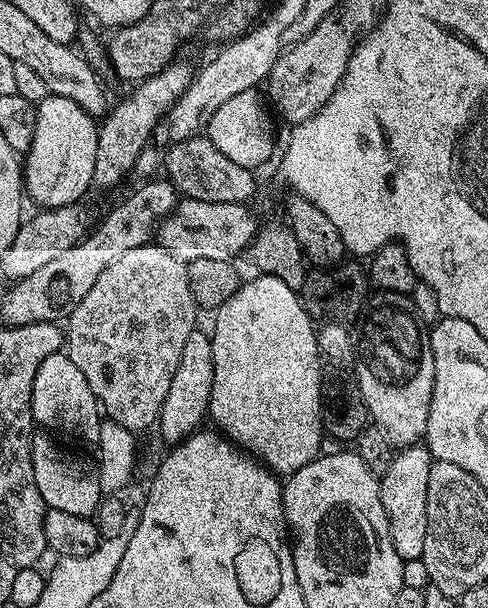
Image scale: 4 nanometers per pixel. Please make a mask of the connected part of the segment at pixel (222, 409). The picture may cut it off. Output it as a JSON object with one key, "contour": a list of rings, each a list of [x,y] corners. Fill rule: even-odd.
{"contour":[[[260,275],[254,279],[246,279],[238,287],[237,292],[231,296],[221,307],[216,308],[213,319],[213,331],[211,338],[214,349],[214,384],[211,385],[211,397],[208,409],[208,418],[213,418],[212,426],[216,428],[225,438],[237,444],[243,451],[249,452],[252,458],[262,462],[270,471],[281,477],[294,475],[303,465],[307,465],[312,459],[317,458],[322,450],[323,428],[321,426],[321,401],[323,398],[323,387],[321,391],[321,379],[323,383],[323,371],[321,375],[321,363],[323,356],[317,350],[317,333],[314,320],[305,309],[302,296],[297,295],[285,284],[286,280],[280,275]]]}

